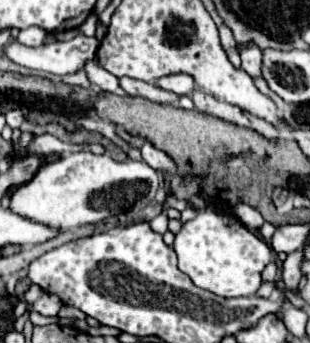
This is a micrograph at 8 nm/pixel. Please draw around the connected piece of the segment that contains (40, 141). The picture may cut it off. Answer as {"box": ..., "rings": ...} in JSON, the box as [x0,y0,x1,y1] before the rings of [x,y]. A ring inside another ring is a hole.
{"box":[34,134,106,158],"rings":[[[42,134],[34,138],[34,154],[46,158],[52,154],[68,154],[68,152],[80,152],[80,150],[88,150],[92,154],[104,154],[106,150],[100,144],[66,144],[62,140],[58,140],[52,134]]]}

